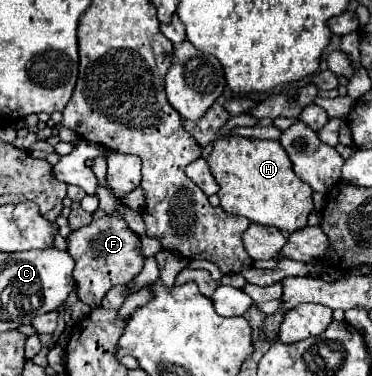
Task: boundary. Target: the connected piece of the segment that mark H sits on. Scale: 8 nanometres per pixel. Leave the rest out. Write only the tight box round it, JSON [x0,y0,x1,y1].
[207,136,313,234]

